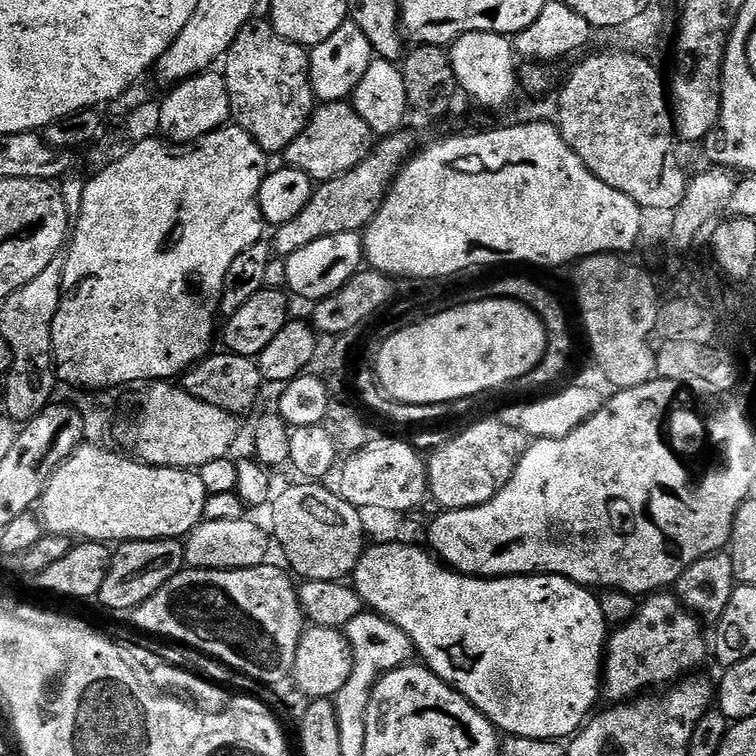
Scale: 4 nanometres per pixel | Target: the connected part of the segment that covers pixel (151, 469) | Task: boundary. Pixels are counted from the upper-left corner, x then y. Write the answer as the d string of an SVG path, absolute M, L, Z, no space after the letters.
M85 442L76 449L71 457L64 464L57 468L54 475L48 480L44 491L38 501L40 508L40 524L44 527L43 531L50 536L67 536L69 538L79 538L84 542L127 542L130 540L180 540L187 537L189 532L193 532L204 520L204 511L209 494L206 487L202 486L202 478L199 471L189 470L187 468L159 468L157 464L142 464L135 458L129 458L127 455L115 456L112 452L107 452L106 447L97 446L95 443Z

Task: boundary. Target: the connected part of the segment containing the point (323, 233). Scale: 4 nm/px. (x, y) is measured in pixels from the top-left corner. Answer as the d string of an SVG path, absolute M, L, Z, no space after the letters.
M401 130L383 137L379 141L380 145L377 148L375 145L358 166L354 166L349 172L343 172L333 180L323 181L313 191L310 202L306 202L305 208L302 209L302 214L275 229L276 252L280 258L286 258L294 254L294 250L302 250L302 246L310 246L310 242L326 238L330 234L363 233L383 206L388 190L396 179L396 173L404 167L417 147L415 134L408 131Z

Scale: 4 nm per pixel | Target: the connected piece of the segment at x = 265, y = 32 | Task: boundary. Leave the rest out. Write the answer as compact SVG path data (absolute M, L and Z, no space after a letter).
M253 18L246 26L242 26L238 38L234 38L228 48L222 75L230 94L232 120L252 135L265 154L280 154L290 146L290 142L294 142L294 138L298 138L298 134L302 134L314 111L312 83L308 77L310 52L305 45L295 44L279 36L267 19L260 19Z

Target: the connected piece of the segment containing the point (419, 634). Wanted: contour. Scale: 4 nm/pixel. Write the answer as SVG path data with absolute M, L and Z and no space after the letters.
M372 544L365 547L359 562L356 563L354 573L354 581L356 580L354 589L363 603L376 615L383 616L385 620L390 621L407 634L409 640L412 641L413 649L418 656L424 659L421 661L426 662L427 667L432 669L432 673L457 692L461 692L491 724L496 725L501 733L531 740L555 740L557 742L563 741L565 739L563 736L575 737L585 721L589 719L596 698L598 700L602 694L602 661L610 635L610 625L602 614L599 599L583 584L575 584L564 576L547 574L497 576L495 578L466 576L463 572L457 572L437 562L423 547L421 548L410 544Z

